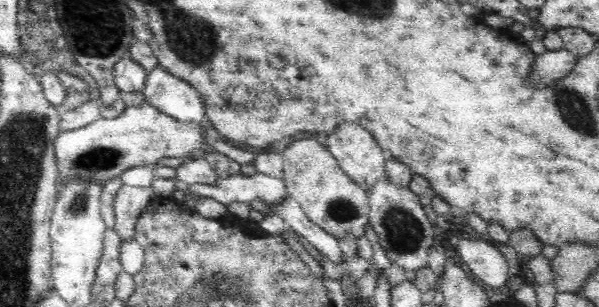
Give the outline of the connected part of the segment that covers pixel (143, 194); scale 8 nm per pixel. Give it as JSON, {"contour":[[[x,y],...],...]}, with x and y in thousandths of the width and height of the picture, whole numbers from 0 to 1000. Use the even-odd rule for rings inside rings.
{"contour":[[[209,599],[195,625],[190,655],[194,723],[189,743],[204,785],[225,782],[227,726],[237,678],[257,635],[254,609],[222,609]]]}

